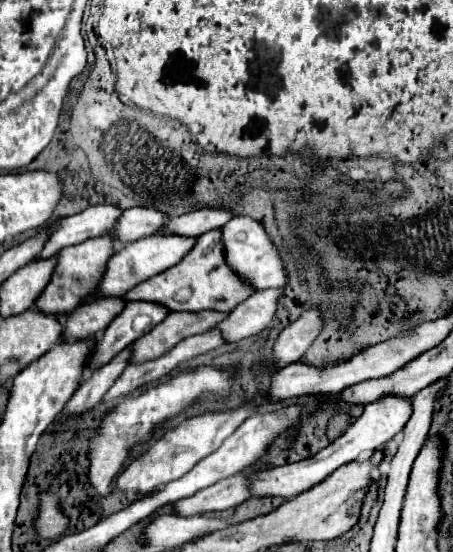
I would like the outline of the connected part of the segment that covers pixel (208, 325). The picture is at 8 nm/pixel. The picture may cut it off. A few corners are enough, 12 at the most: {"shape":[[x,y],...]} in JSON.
{"shape":[[174,311],[134,343],[148,361],[186,335],[210,331],[224,311]]}

